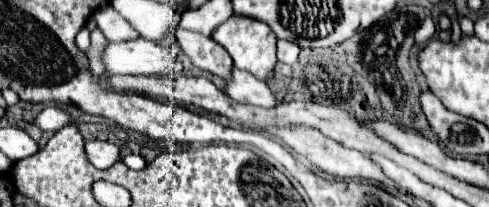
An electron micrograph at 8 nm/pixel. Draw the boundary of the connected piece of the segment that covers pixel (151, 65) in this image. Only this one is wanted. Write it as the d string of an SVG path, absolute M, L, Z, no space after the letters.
M138 37L110 43L104 51L104 63L110 75L170 75L176 55L178 53L164 43Z

